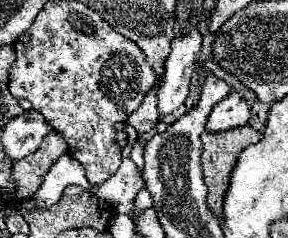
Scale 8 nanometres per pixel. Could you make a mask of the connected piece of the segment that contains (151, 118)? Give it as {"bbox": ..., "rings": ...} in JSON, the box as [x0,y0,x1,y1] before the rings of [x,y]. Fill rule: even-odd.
{"bbox":[127,87,159,133],"rings":[[[151,87],[151,91],[145,95],[143,103],[139,105],[139,109],[129,115],[127,123],[131,127],[135,127],[137,133],[147,133],[147,131],[151,131],[157,125],[157,121],[159,121],[159,111],[157,111],[155,87]]]}

